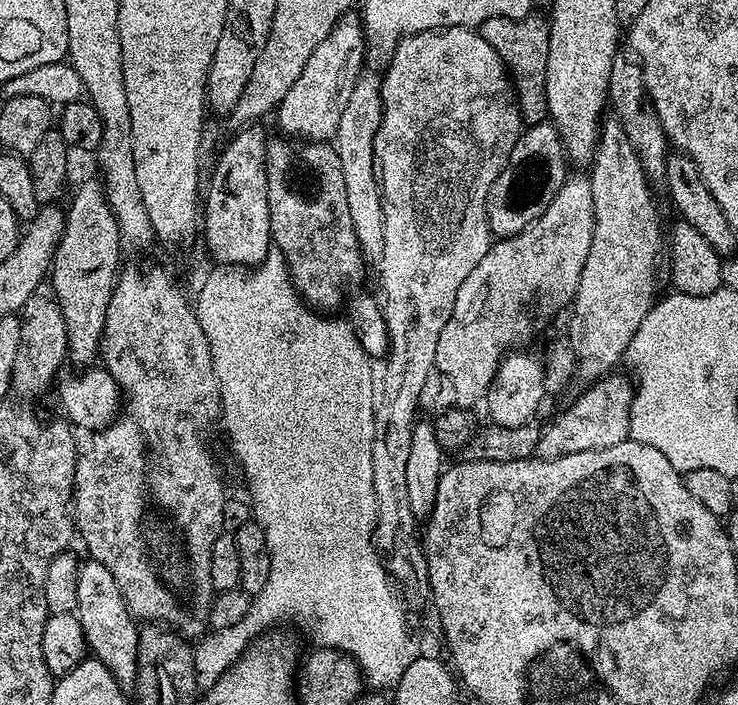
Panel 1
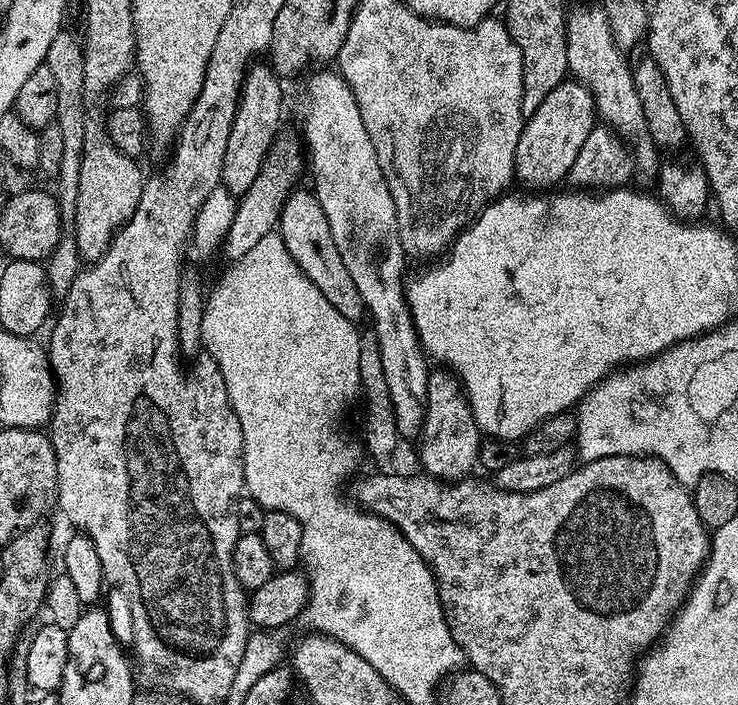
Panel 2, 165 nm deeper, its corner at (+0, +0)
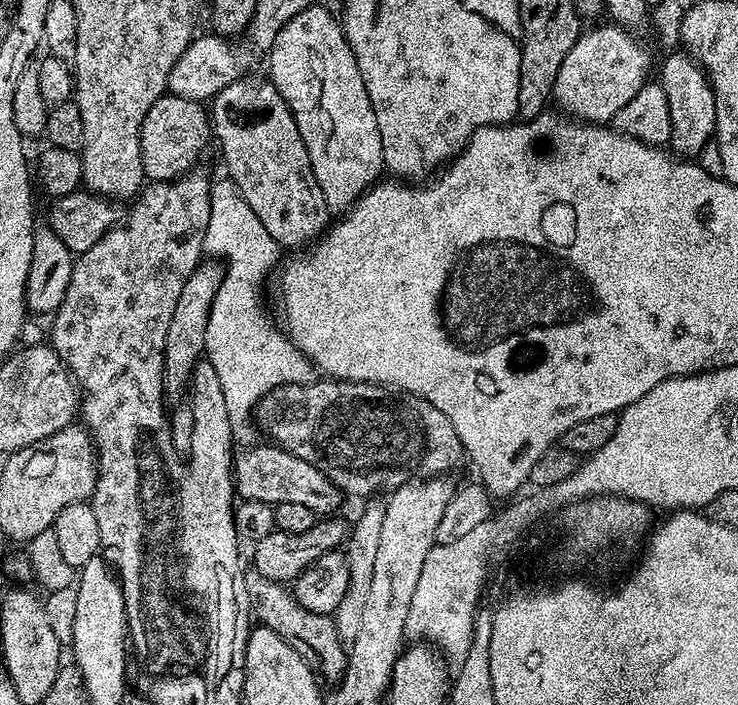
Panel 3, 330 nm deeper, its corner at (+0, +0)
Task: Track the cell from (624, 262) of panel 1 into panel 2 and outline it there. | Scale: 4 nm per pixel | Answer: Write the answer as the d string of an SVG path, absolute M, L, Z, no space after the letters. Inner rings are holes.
M596 2L580 4L573 12L571 9L567 13L567 18L566 62L569 73L591 90L597 117L630 141L635 179L655 181L662 160L656 157L657 146L644 130L646 118L642 118L642 102L638 98L638 90L634 90L632 70L629 61L624 61L625 53L614 42L614 34L610 34L610 22L606 22L604 9Z

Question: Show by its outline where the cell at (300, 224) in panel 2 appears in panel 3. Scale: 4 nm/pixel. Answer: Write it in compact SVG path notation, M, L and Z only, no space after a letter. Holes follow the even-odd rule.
M236 79L233 84L226 86L226 90L212 97L210 124L214 129L214 136L220 139L220 152L228 167L227 179L236 183L246 206L250 206L250 210L258 214L258 222L266 226L270 238L274 238L274 242L284 250L300 250L321 239L330 224L326 198L322 198L322 186L318 186L318 178L314 178L310 154L306 154L306 142L302 142L302 134L298 134L298 122L294 122L290 106L284 101L282 94L278 94L276 87L267 79Z

